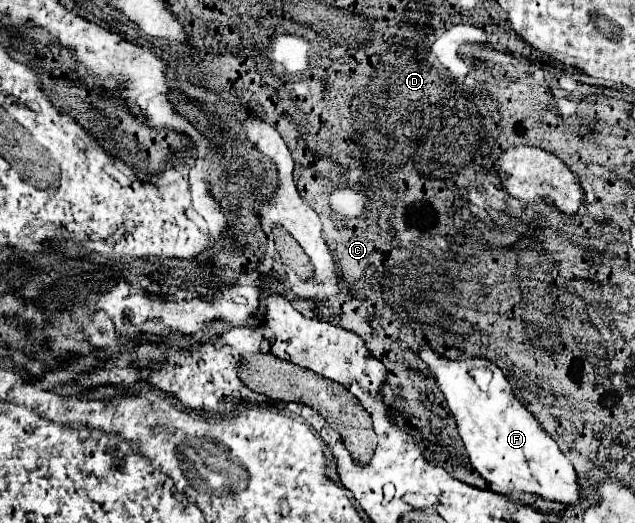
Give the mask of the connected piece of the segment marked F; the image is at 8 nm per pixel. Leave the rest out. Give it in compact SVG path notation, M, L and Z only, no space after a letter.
M427 342L421 346L419 356L435 374L457 422L469 462L479 474L483 474L485 482L509 492L535 494L563 506L575 506L581 502L581 484L573 464L557 448L555 440L539 426L533 414L515 398L507 376L493 362L485 358L453 362L433 352Z

